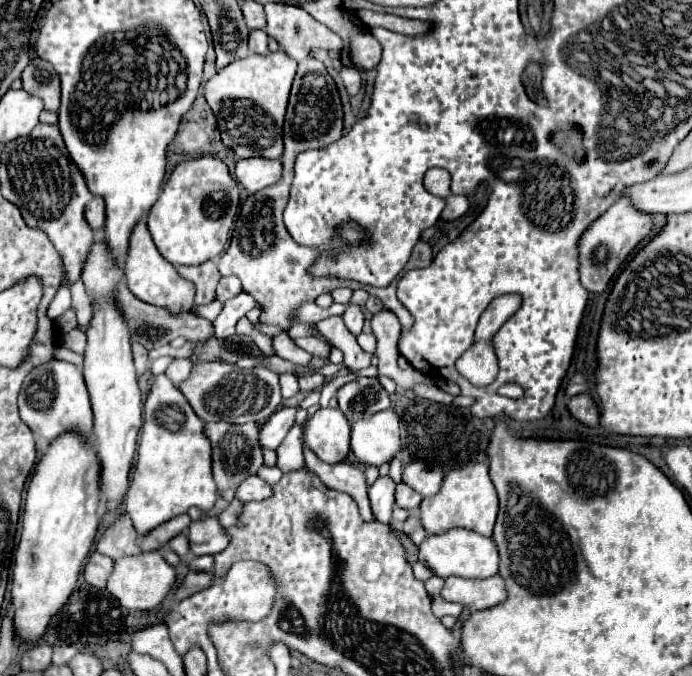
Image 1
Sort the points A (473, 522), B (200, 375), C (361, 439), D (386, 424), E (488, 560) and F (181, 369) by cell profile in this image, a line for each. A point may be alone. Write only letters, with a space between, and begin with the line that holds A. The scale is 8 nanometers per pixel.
A
B
C D
E
F

